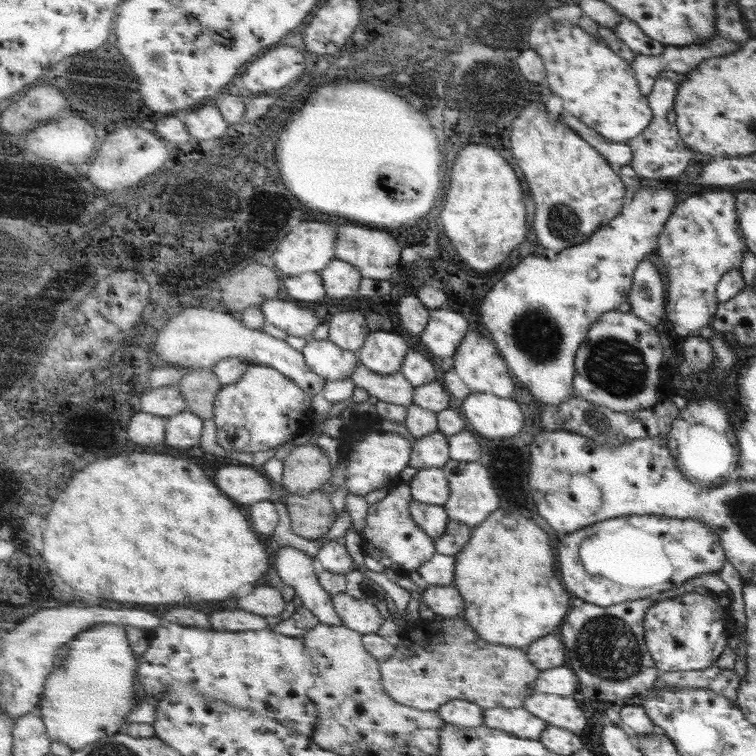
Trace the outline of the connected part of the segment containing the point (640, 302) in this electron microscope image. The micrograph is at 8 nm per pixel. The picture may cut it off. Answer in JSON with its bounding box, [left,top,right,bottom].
[627,258,665,328]

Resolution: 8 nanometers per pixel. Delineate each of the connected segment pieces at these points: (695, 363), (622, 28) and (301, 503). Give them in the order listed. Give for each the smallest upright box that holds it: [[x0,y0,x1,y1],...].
[[677,336,713,378],[611,16,663,56],[283,490,337,538]]

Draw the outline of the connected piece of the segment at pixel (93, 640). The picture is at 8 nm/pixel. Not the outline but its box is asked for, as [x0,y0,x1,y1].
[39,624,139,752]

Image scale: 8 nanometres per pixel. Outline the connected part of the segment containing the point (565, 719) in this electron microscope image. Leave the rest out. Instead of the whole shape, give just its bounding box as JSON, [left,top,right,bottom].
[521,694,587,734]

